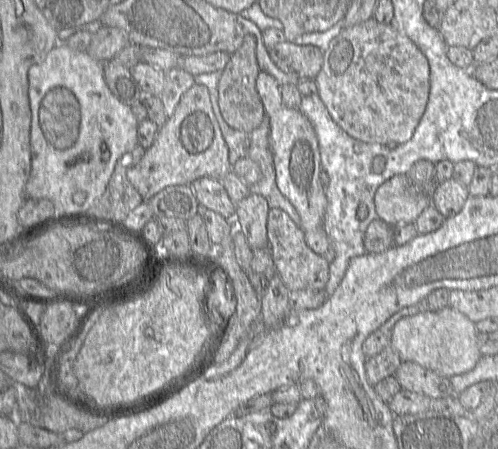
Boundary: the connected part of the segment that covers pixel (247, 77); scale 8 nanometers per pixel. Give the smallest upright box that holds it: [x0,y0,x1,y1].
[218,35,265,133]

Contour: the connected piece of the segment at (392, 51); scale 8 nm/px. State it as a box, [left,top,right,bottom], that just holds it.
[314,17,430,144]

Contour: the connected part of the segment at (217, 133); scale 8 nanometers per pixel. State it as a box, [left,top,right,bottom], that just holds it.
[126,84,230,201]

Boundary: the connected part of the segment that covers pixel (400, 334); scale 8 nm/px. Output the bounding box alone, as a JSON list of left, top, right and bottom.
[389,307,482,378]

